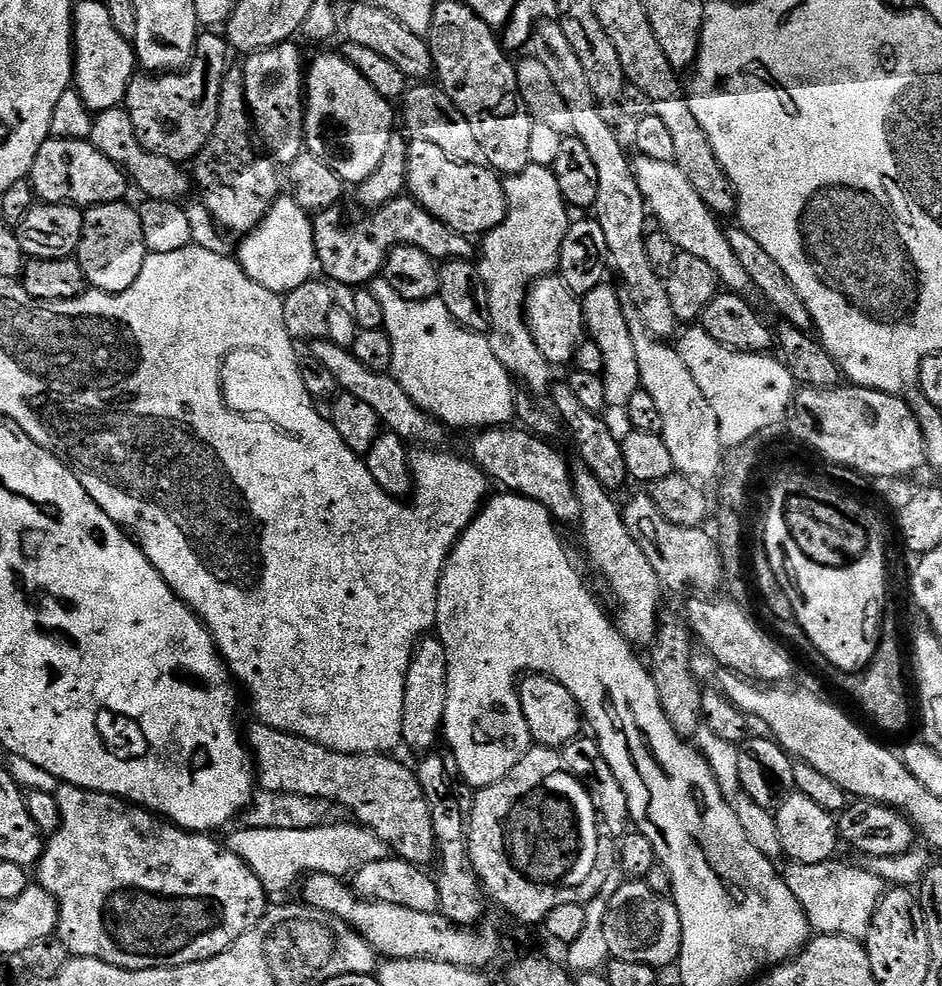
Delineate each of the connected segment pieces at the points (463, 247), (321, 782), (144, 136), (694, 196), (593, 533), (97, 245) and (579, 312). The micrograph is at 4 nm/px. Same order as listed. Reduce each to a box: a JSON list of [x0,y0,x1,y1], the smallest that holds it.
[[312,194,478,285],[246,722,437,866],[126,30,230,162],[632,155,753,295],[571,462,662,646],[75,202,149,292],[524,274,586,366]]

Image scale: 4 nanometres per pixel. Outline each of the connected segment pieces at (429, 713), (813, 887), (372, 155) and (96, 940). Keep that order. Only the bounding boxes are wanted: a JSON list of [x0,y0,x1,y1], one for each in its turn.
[[402,638,446,754],[782,860,886,941],[304,55,394,186],[38,783,270,970]]

